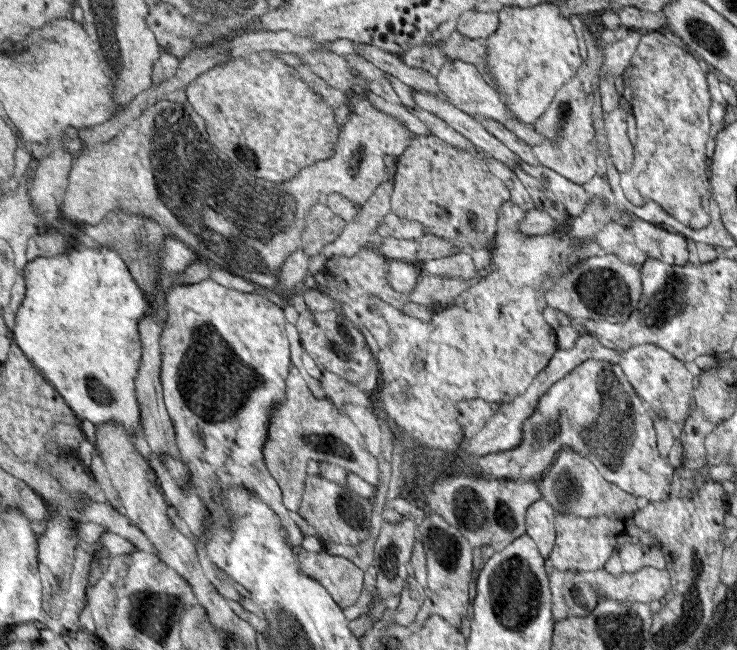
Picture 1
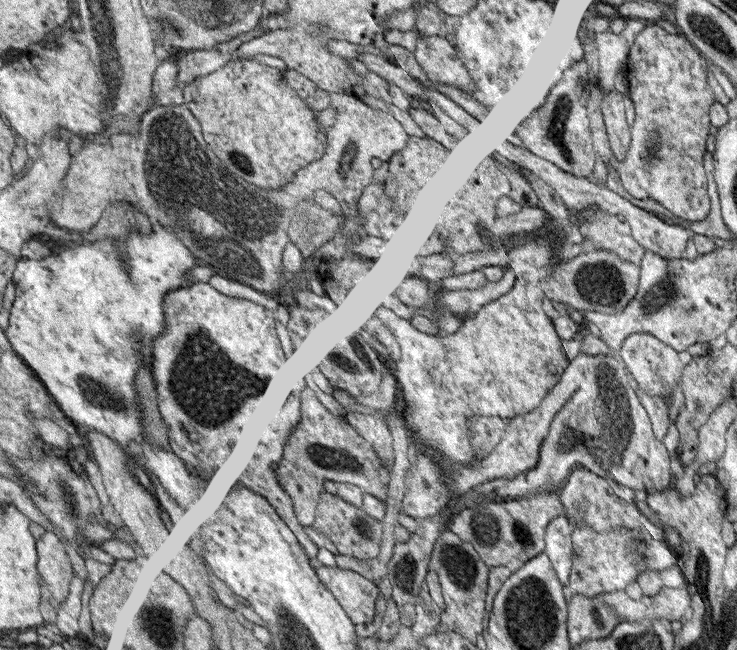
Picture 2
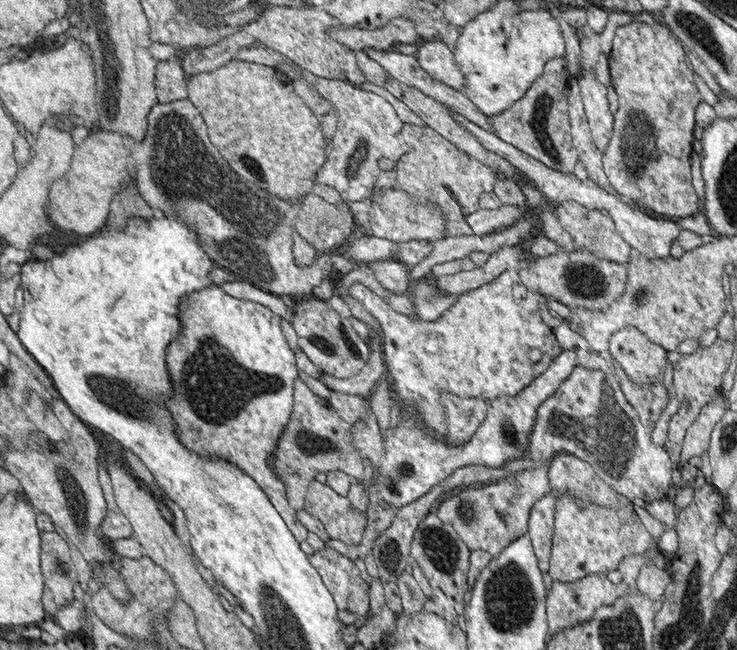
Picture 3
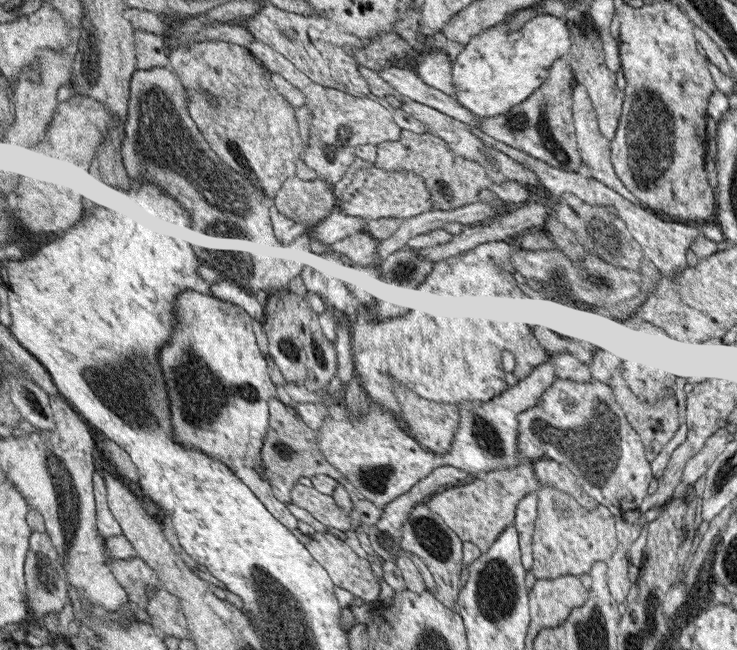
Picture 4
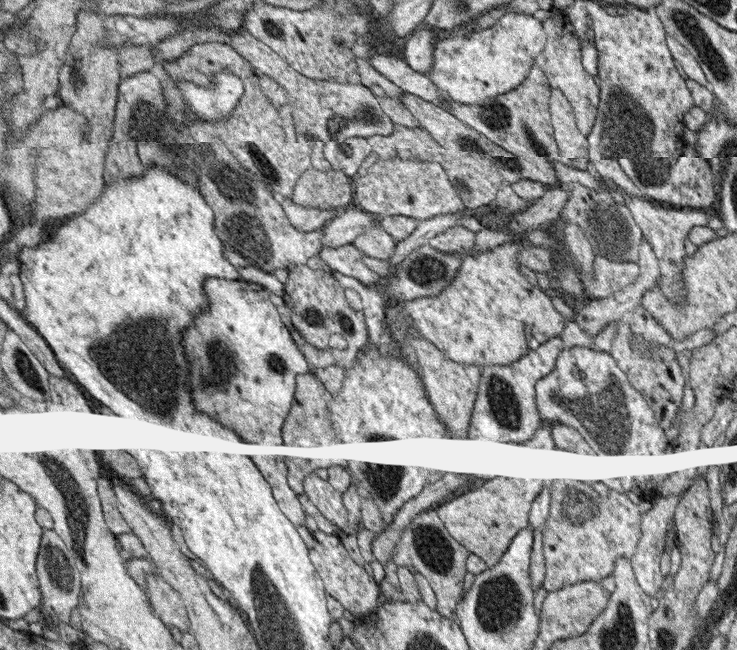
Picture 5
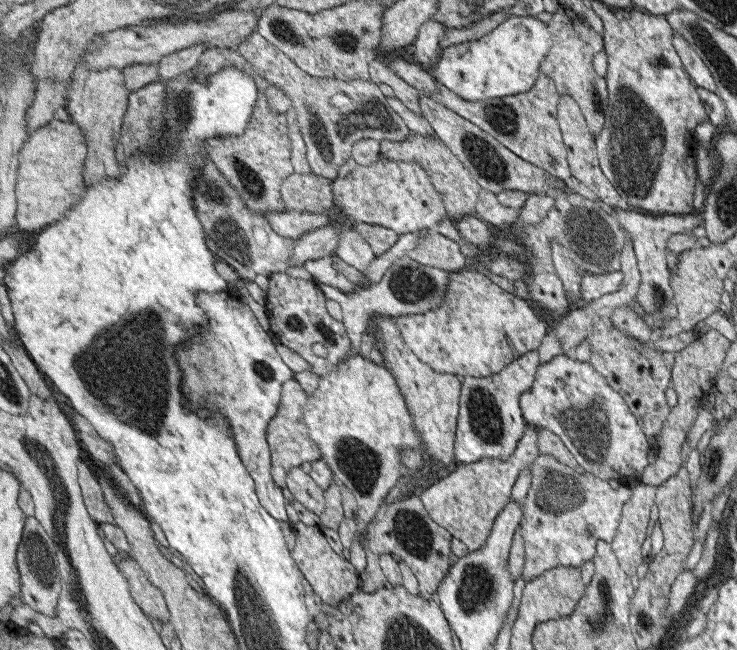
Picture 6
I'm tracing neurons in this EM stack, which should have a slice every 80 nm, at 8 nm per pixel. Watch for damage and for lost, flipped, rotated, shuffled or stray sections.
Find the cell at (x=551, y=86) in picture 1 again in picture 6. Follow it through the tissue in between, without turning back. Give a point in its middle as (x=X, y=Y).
(x=506, y=64)

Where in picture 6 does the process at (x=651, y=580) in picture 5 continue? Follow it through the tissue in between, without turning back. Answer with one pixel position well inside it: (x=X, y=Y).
(x=633, y=529)

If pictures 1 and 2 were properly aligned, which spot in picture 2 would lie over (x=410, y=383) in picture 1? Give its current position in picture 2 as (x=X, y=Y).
(x=432, y=405)

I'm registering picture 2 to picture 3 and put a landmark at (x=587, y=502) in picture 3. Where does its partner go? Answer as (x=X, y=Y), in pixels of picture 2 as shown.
(x=599, y=516)

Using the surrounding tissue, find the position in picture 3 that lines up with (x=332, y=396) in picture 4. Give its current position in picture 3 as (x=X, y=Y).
(x=359, y=381)

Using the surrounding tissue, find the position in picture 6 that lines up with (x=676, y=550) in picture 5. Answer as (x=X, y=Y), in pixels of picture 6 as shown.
(x=662, y=537)

